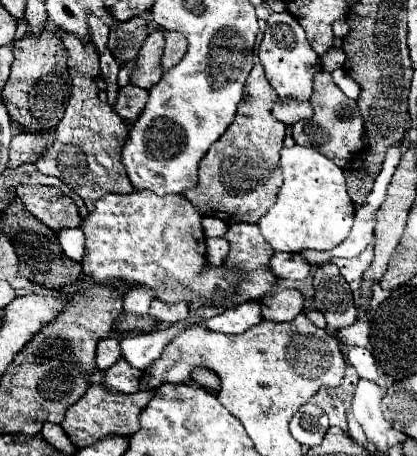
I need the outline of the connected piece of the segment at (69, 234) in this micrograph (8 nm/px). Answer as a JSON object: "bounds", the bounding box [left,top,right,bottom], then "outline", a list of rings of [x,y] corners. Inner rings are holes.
{"bounds":[58,227,84,261],"outline":[[[70,227],[60,229],[60,231],[58,231],[58,241],[60,241],[64,253],[66,253],[70,259],[74,259],[74,261],[82,259],[84,235],[82,235],[80,229],[70,229]]]}

